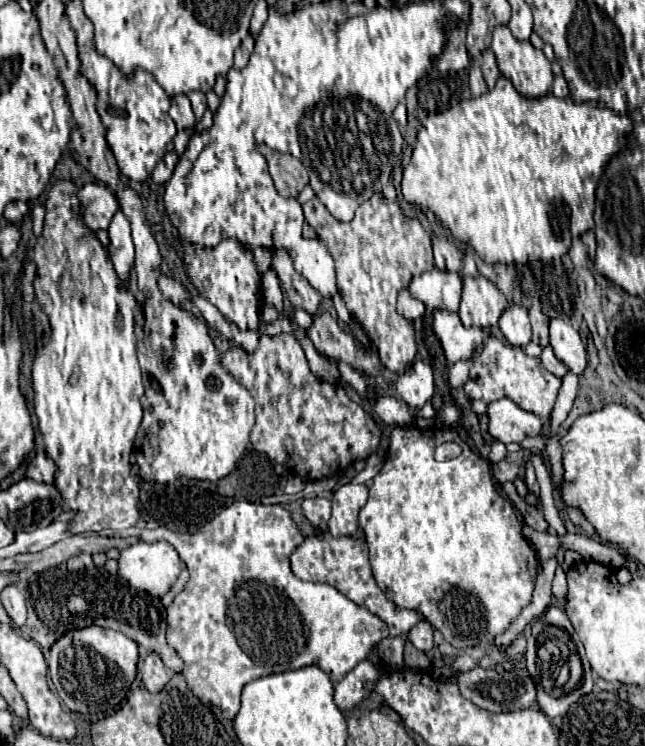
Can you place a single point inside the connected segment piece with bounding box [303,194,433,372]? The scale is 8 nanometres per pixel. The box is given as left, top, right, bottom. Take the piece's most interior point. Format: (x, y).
(376, 254)

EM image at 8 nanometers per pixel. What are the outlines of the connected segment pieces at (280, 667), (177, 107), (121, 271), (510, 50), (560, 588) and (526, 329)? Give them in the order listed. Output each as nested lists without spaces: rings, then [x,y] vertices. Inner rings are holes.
[[[237,500],[193,534],[177,534],[165,526],[159,526],[157,530],[135,526],[99,534],[137,536],[145,542],[165,540],[187,564],[189,582],[167,608],[167,642],[185,662],[183,674],[187,678],[187,686],[203,704],[211,706],[219,720],[233,720],[237,716],[241,690],[255,678],[315,664],[325,674],[329,674],[333,684],[337,684],[359,662],[367,660],[377,644],[389,636],[387,624],[383,624],[383,620],[371,616],[367,608],[351,602],[335,586],[323,582],[303,582],[293,576],[289,554],[299,546],[303,536],[291,520],[289,512],[279,504],[263,506]]]
[[[177,94],[177,96],[171,98],[169,116],[173,118],[177,130],[185,130],[185,128],[195,126],[195,116],[193,116],[193,110],[191,110],[191,102],[185,94]]]
[[[115,212],[109,228],[107,228],[107,236],[109,236],[109,246],[107,246],[107,258],[113,264],[115,274],[121,280],[121,292],[129,288],[129,272],[134,266],[135,248],[133,248],[133,240],[131,240],[131,226],[127,224],[127,218],[123,216],[123,212]]]
[[[497,26],[493,30],[493,44],[491,50],[495,52],[499,70],[505,78],[509,78],[519,94],[525,98],[543,98],[551,92],[551,82],[553,82],[553,72],[551,72],[551,62],[545,58],[543,50],[537,50],[531,46],[531,42],[519,42],[511,36],[507,26]]]
[[[557,566],[555,578],[553,578],[553,596],[555,598],[565,598],[567,594],[567,582],[565,582],[565,572],[561,566]]]
[[[513,302],[507,306],[503,316],[499,318],[499,328],[505,334],[505,338],[509,340],[509,344],[513,344],[513,346],[523,348],[531,342],[531,326],[529,326],[527,310]]]

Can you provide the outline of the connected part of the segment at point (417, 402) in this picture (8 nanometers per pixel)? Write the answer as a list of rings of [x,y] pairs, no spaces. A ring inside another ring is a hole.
[[[427,361],[413,362],[399,378],[397,378],[397,394],[411,406],[421,408],[433,396],[433,372]]]

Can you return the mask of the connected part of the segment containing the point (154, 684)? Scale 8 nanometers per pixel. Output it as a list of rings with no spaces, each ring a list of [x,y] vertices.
[[[155,652],[145,658],[141,674],[143,674],[143,684],[149,692],[161,692],[163,686],[169,682],[169,676],[171,676]]]

